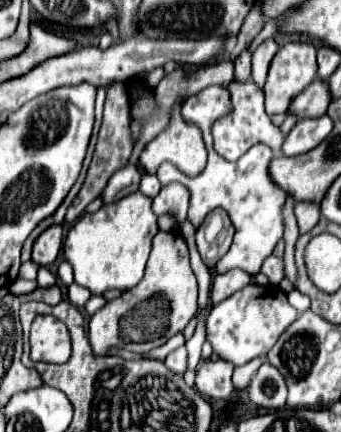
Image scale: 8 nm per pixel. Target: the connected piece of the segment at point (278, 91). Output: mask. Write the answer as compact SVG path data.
M288 41L286 45L282 45L270 63L270 71L268 71L268 79L266 79L266 87L264 87L264 91L266 91L266 113L268 115L286 113L292 99L298 93L302 93L302 89L316 79L316 71L318 71L316 47L312 43Z

